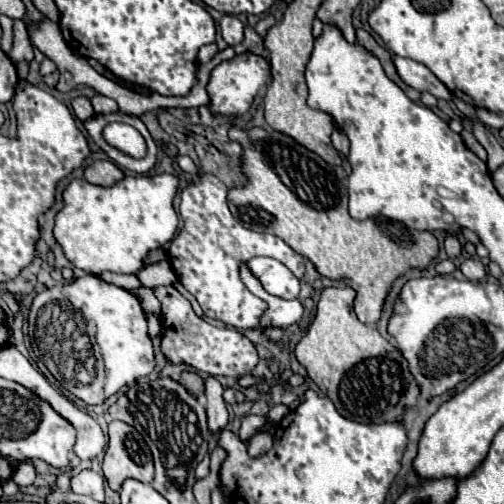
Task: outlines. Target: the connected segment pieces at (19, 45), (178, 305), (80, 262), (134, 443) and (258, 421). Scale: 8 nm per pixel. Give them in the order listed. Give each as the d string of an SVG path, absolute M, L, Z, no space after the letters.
M22 19L14 21L14 47L8 53L8 57L18 63L18 61L32 61L34 59L34 51L32 51L32 43L28 37L28 27Z
M156 287L154 295L162 305L162 351L170 363L188 363L196 371L206 371L210 375L238 377L250 373L258 363L258 353L254 345L236 329L216 327L200 319L186 297L182 297L174 287Z
M170 173L130 175L112 187L74 179L62 191L64 207L56 215L54 237L68 261L86 273L138 273L148 251L170 243L178 229L178 215L172 209L176 191L178 177Z
M112 421L108 425L108 437L110 441L102 469L110 489L120 491L126 479L152 483L154 481L152 453L142 435L122 421Z
M246 415L242 417L242 427L240 427L240 433L238 437L242 437L242 441L248 441L256 429L260 429L268 419L266 417L258 417L258 415Z

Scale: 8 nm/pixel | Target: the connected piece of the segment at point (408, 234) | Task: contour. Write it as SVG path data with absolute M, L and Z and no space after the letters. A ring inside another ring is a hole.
M230 129L230 139L242 143L244 147L244 171L248 175L248 185L228 191L228 205L232 215L242 227L262 233L272 233L284 239L296 253L310 259L322 277L332 281L346 281L348 287L356 291L356 313L366 325L376 325L392 283L410 269L426 269L438 255L438 241L428 231L408 229L396 221L366 219L356 221L348 213L348 193L344 181L338 179L332 165L322 157L308 151L292 137L274 129Z

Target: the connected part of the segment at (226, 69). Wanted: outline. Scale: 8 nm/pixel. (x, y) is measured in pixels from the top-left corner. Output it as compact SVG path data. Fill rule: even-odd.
M244 51L240 55L236 55L234 59L222 61L218 67L214 67L210 71L210 79L206 85L210 103L208 109L212 111L212 115L222 115L222 117L238 117L248 113L248 109L254 103L254 97L260 93L260 89L264 89L268 83L272 81L272 73L270 73L270 61L262 55L256 55L254 51Z

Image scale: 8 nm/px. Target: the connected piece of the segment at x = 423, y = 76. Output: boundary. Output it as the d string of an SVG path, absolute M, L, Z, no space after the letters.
M394 57L394 65L396 71L400 75L400 79L418 89L418 91L428 91L432 93L436 99L450 99L452 93L446 89L446 85L442 85L442 81L422 63L414 61L414 59L406 59L406 57Z

